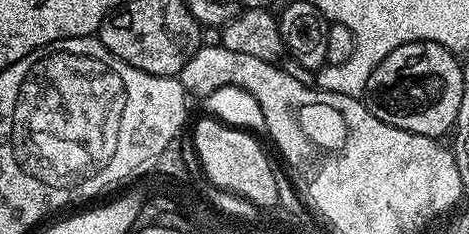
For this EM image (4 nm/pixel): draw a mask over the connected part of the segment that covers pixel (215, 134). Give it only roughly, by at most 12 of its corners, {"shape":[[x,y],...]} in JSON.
{"shape":[[212,117],[198,166],[248,200],[275,202],[280,176],[254,134]]}

